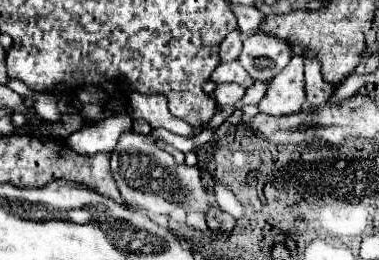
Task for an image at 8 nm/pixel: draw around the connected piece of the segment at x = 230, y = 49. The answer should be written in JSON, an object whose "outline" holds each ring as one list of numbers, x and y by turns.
{"outline":[[232,31,226,39,224,45,220,43,220,61,232,62,238,55,240,55,240,49,242,49,242,37,240,37,240,31]]}

